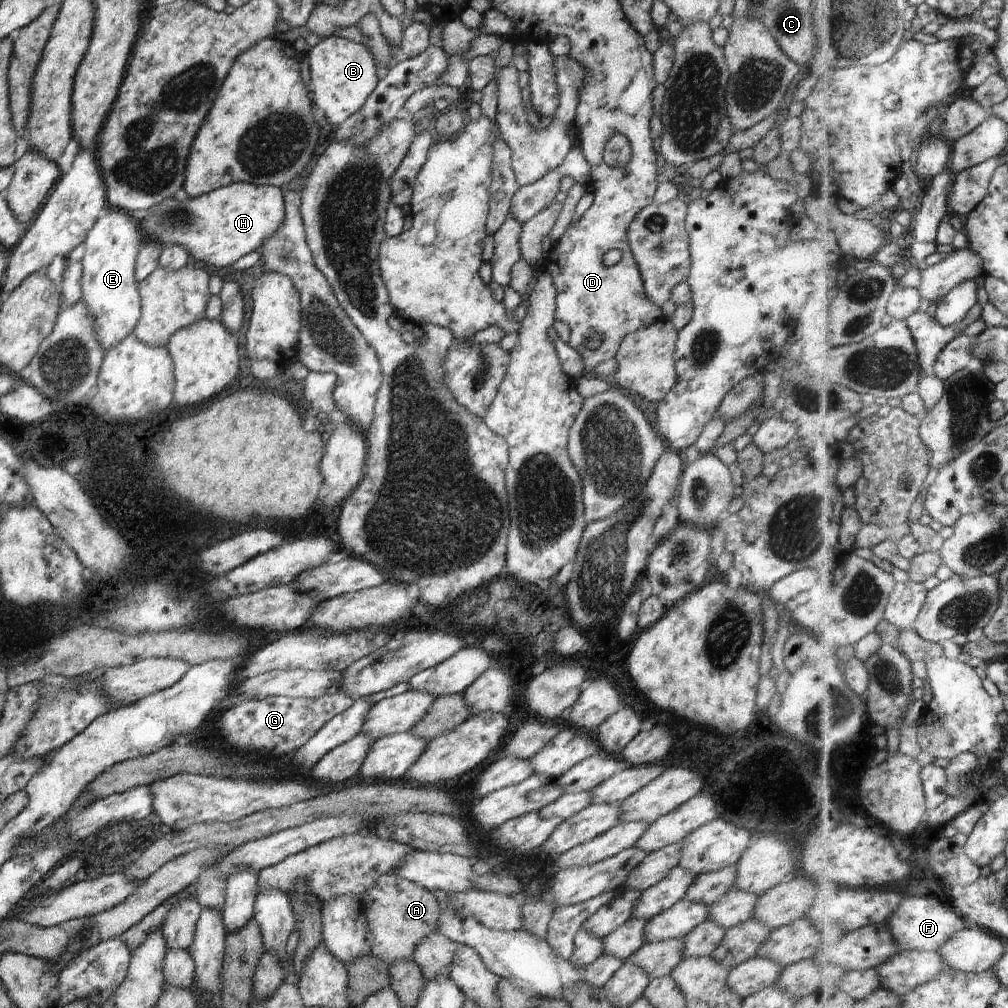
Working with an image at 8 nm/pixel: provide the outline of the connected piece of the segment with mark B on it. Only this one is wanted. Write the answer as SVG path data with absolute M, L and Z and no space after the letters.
M334 36L311 42L307 51L311 101L324 110L332 124L340 124L359 111L374 92L379 81L376 77L375 58L363 44Z

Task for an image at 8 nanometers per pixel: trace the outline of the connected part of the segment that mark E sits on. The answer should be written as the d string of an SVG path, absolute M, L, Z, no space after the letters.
M111 209L107 215L100 216L84 240L84 257L82 258L83 273L81 289L83 303L93 319L93 333L99 345L105 350L120 344L125 336L133 332L140 320L141 298L137 289L135 266L143 244L143 235L134 216L124 210Z

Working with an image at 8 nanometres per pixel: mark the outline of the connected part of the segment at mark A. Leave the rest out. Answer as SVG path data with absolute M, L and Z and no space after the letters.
M392 873L380 875L377 883L362 894L361 904L373 936L371 954L380 957L387 964L402 959L412 961L417 943L439 928L439 904L431 891Z

